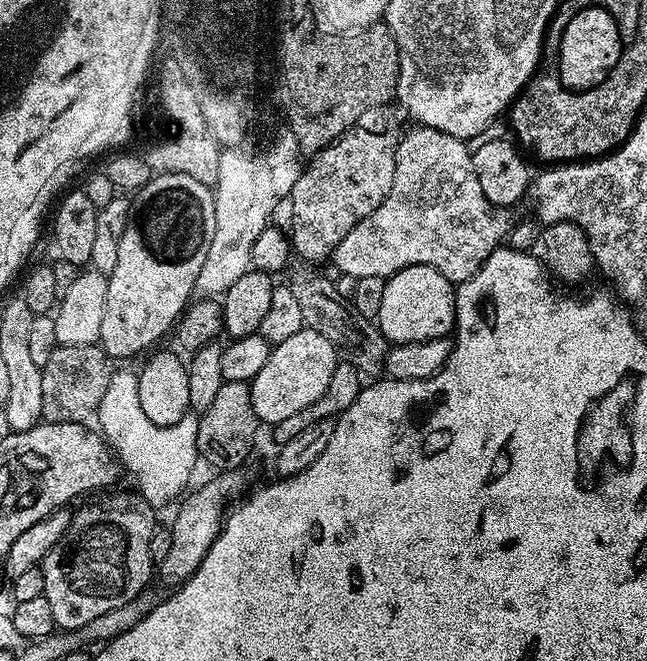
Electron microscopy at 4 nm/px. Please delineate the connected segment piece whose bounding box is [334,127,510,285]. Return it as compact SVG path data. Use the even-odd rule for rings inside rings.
M417 127L416 132L405 131L400 137L400 145L396 151L396 169L394 170L394 186L390 186L390 194L374 214L362 218L342 242L334 249L336 272L354 275L356 278L371 276L390 277L406 266L434 266L438 274L451 280L453 285L468 280L486 262L486 258L495 248L501 247L510 227L507 211L493 206L482 194L482 186L478 182L478 174L472 168L472 152L465 141L444 134L433 128Z

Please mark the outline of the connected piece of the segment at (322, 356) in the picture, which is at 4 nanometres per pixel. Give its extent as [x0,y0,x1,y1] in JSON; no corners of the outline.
[250,327,338,426]

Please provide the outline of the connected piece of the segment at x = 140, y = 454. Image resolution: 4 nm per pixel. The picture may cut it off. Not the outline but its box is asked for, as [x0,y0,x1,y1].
[98,371,199,510]

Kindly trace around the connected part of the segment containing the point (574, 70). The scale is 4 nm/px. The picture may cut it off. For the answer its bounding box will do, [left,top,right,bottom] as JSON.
[560,7,622,92]

